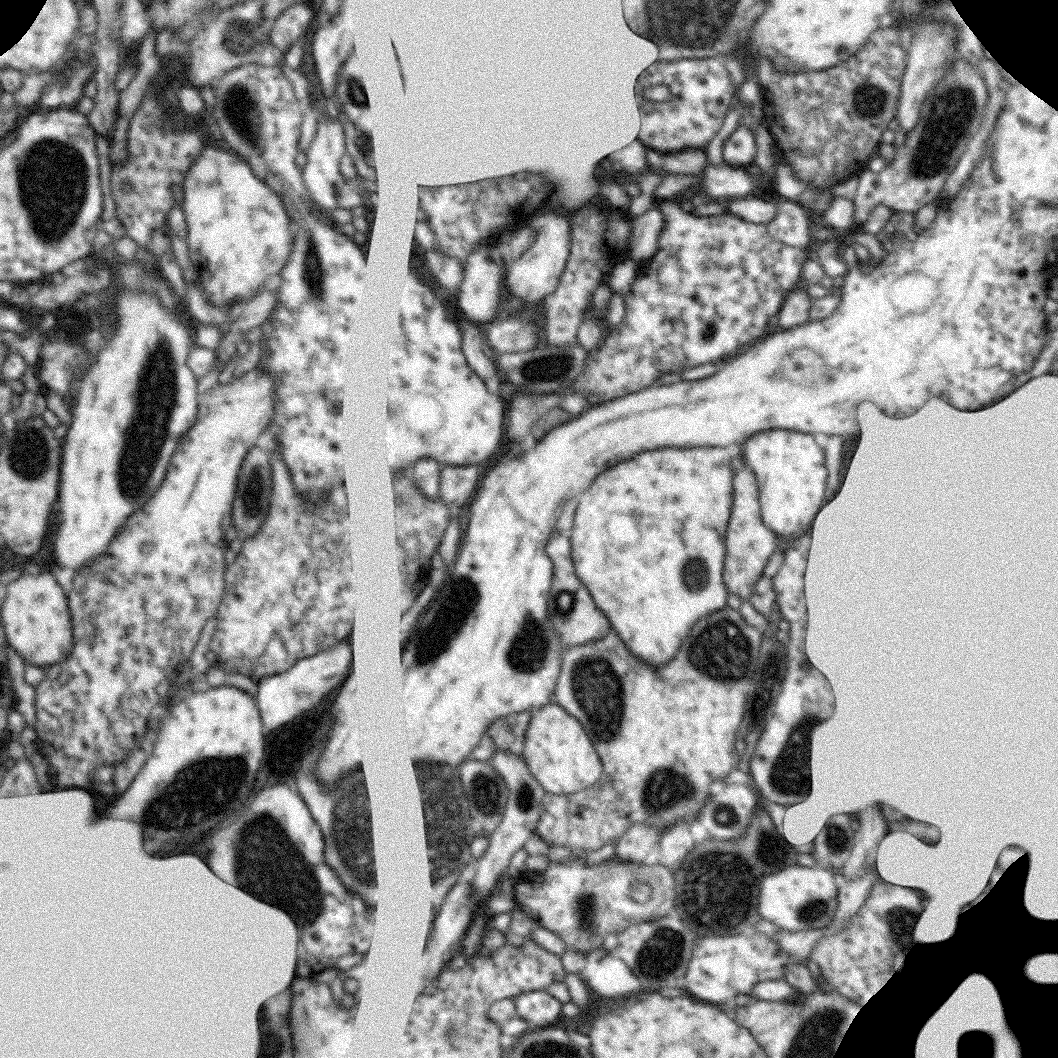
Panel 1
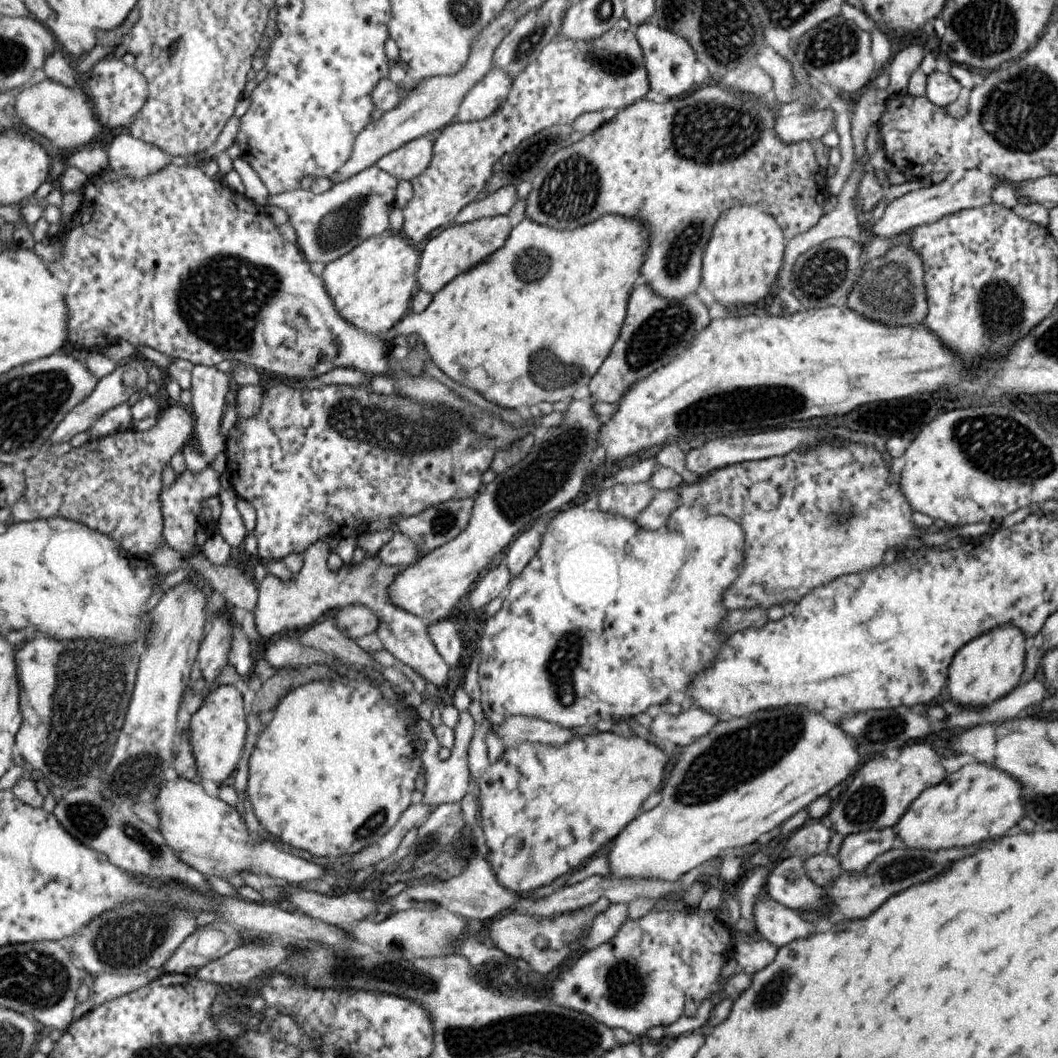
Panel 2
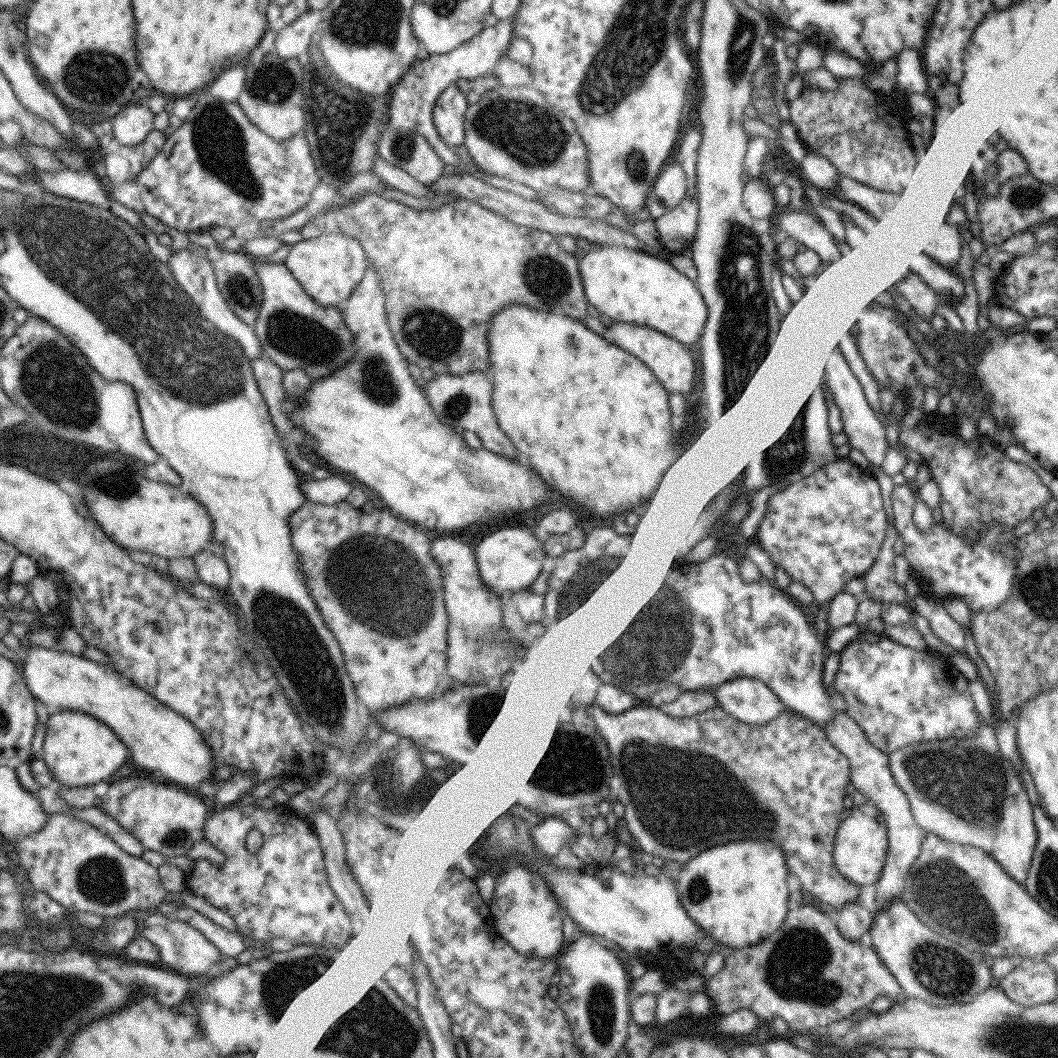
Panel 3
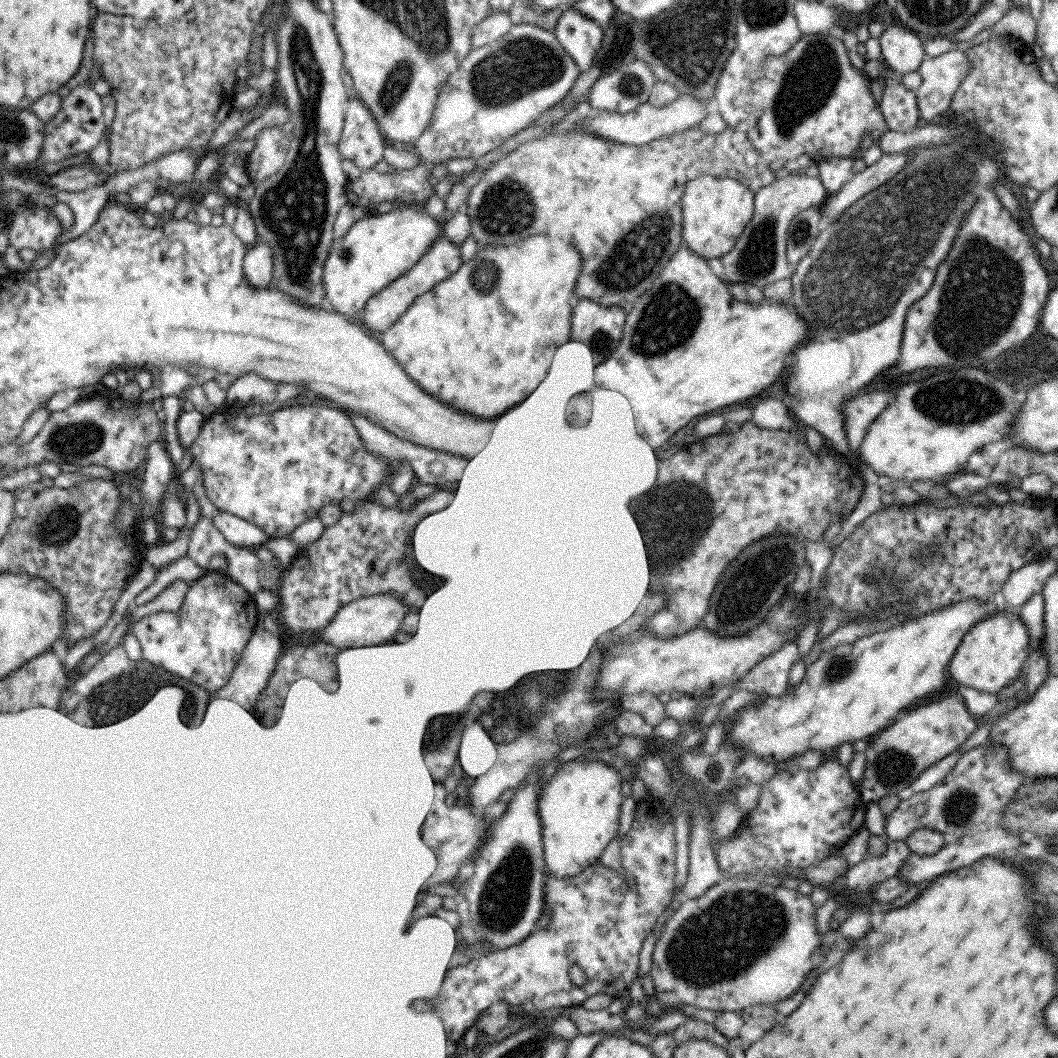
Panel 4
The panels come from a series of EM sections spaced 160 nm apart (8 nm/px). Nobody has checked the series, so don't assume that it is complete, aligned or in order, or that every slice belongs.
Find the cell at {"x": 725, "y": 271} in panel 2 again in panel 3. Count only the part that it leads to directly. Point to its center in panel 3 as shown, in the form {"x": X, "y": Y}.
{"x": 328, "y": 269}

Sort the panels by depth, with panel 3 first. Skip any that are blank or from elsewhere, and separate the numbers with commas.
3, 4, 1, 2

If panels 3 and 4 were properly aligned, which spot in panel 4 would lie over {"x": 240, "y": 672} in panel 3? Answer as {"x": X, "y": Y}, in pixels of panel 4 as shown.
{"x": 817, "y": 606}

